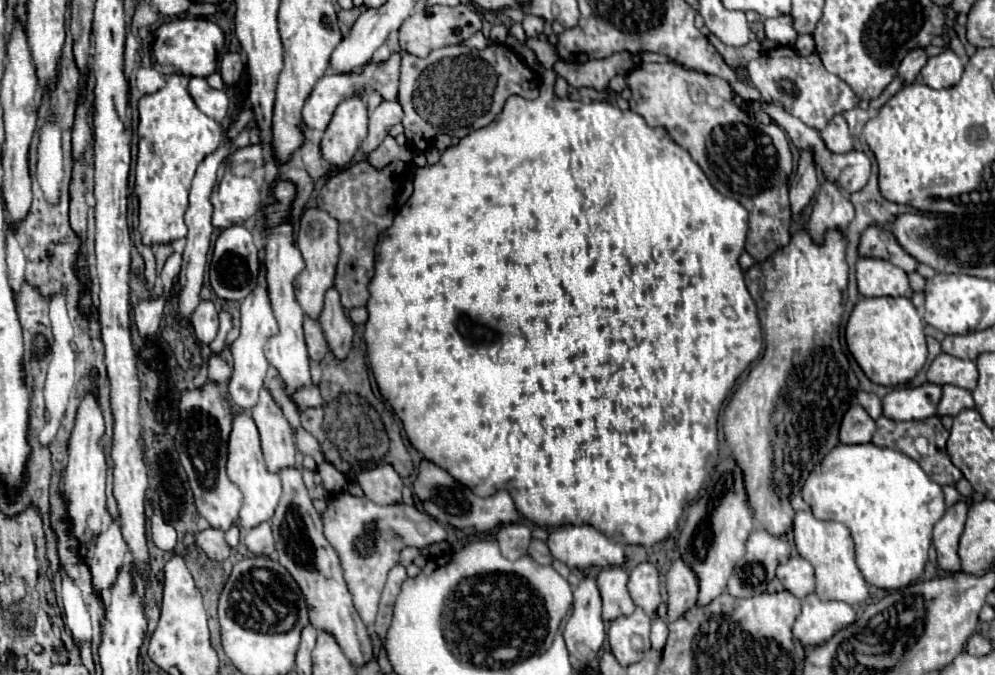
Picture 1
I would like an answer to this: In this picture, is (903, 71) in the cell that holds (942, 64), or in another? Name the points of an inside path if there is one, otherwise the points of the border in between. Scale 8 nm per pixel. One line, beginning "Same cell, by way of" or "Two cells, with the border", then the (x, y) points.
Two cells, with the border (915, 81), (917, 75), (920, 73), (920, 70), (922, 70), (922, 68), (927, 64), (929, 58)

